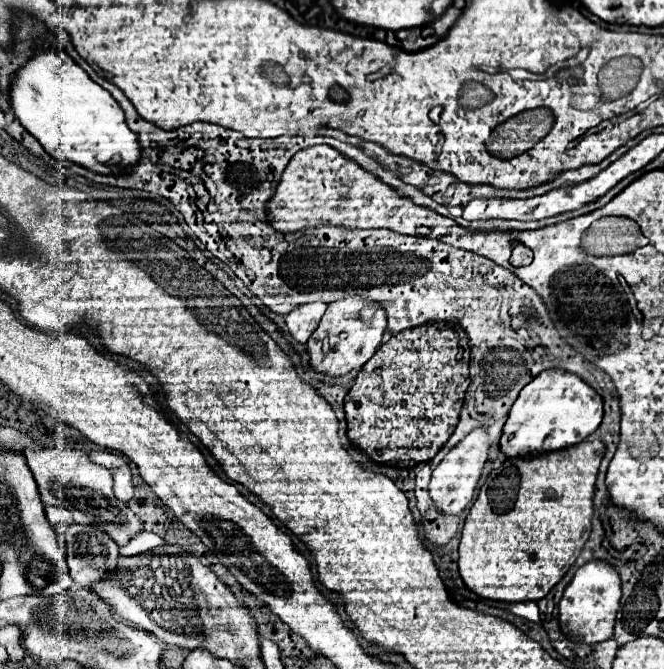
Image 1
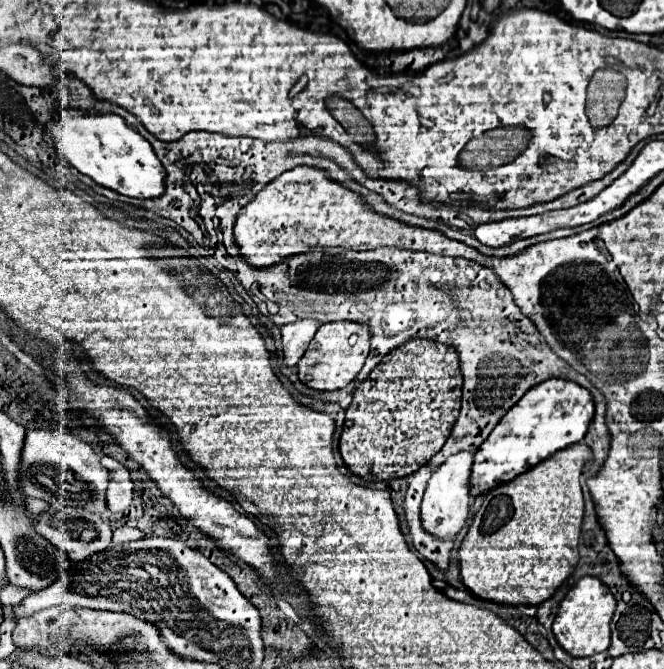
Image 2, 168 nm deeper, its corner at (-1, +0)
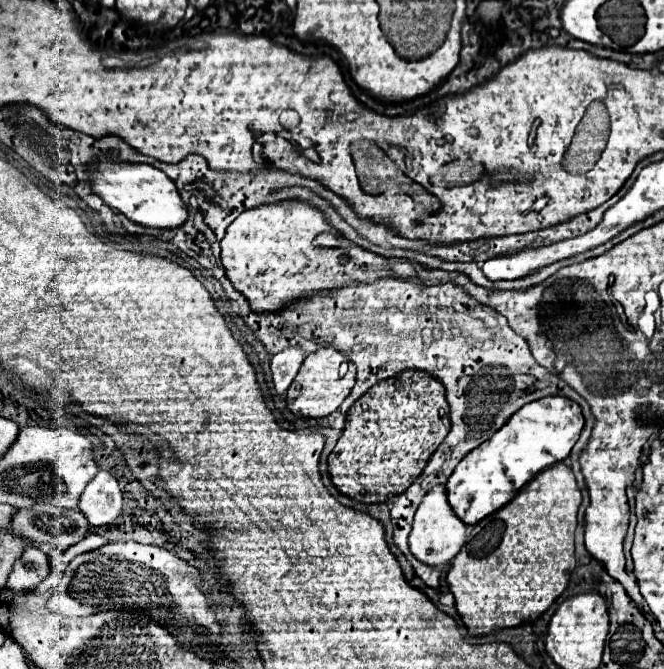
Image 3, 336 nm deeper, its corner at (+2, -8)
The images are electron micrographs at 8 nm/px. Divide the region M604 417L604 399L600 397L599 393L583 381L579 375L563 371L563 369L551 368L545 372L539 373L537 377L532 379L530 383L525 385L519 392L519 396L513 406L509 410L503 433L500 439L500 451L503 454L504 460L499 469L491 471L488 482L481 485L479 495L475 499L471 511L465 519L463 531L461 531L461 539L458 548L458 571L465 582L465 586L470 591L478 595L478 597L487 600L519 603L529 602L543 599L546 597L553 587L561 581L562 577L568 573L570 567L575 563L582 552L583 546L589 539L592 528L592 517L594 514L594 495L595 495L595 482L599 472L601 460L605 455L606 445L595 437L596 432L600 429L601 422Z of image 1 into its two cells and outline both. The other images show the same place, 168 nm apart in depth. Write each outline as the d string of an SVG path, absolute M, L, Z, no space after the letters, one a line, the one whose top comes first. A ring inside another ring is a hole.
M551 368L539 373L519 392L509 410L500 439L503 457L539 455L595 437L604 417L604 399L579 375Z
M590 437L586 439L586 441L577 443L577 445L571 445L571 447L558 449L557 451L550 451L539 455L504 457L505 461L501 463L501 467L491 471L488 482L481 485L479 495L477 495L473 506L471 506L471 511L469 511L469 515L467 515L467 519L465 519L465 525L463 525L462 528L463 531L461 531L461 539L458 545L458 571L465 582L465 586L475 593L475 595L478 595L478 597L495 602L538 602L543 599L543 597L546 597L548 593L553 590L553 587L561 581L562 577L568 573L570 567L574 565L575 560L582 552L583 546L589 539L592 528L592 517L594 514L595 482L605 451L606 445L603 441L600 441L596 437Z

